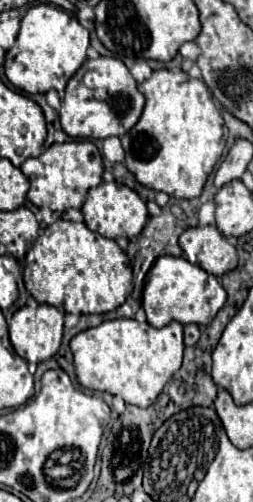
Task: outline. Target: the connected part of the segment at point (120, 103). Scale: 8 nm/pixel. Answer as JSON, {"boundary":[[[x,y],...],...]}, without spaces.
{"boundary":[[[99,56],[88,59],[66,85],[66,97],[62,99],[60,123],[62,129],[74,139],[106,139],[128,133],[140,119],[144,109],[144,95],[138,91],[128,67],[116,56]]]}

